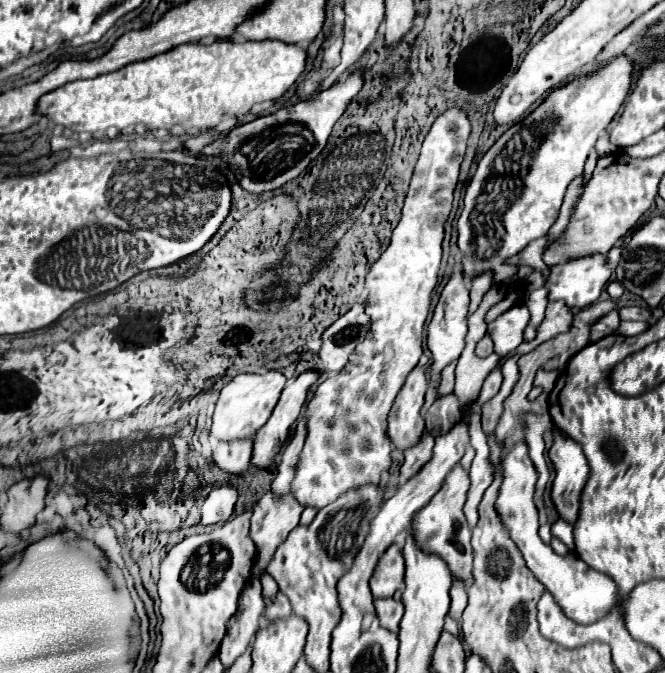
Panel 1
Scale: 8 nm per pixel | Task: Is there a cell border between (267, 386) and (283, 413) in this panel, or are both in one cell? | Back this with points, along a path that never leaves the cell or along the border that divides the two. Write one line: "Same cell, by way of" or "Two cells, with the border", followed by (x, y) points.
Two cells, with the border (253, 439), (256, 432), (270, 419), (285, 385)

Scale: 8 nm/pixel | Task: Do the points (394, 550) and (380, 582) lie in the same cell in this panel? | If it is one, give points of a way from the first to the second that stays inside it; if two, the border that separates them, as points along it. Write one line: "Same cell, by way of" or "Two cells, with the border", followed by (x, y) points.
Same cell, by way of (383, 566)

